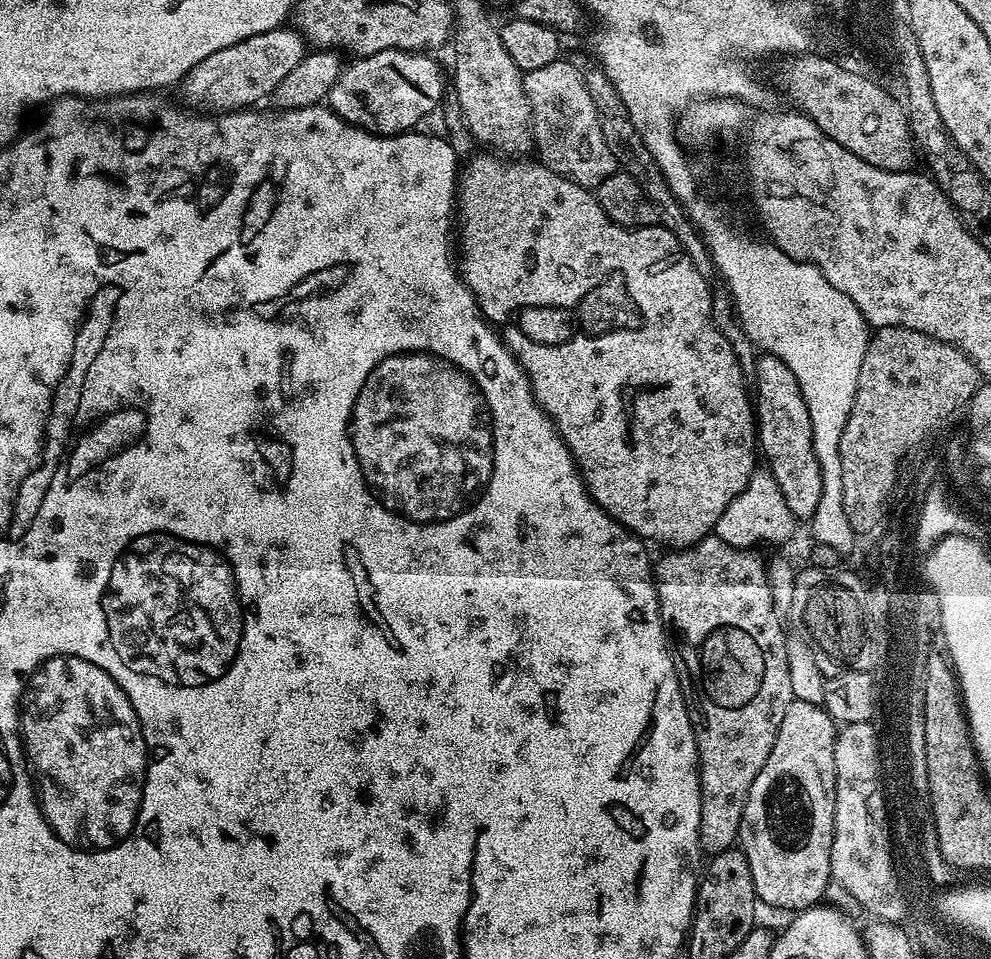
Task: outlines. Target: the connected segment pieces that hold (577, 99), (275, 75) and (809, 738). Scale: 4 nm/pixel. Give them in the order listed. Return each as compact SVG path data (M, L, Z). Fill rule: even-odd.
M565 58L549 65L524 72L524 89L532 107L532 135L539 159L559 176L575 180L577 184L595 186L617 171L616 156L604 137L596 100L584 81L584 76Z
M281 26L266 34L254 34L242 42L234 42L234 46L226 46L222 50L214 50L210 58L202 58L198 66L184 75L178 85L179 99L185 105L205 104L205 109L213 113L248 110L259 100L273 95L282 78L306 55L306 41L295 28Z
M793 699L790 710L786 710L786 718L782 718L782 726L778 726L776 741L770 750L769 756L766 758L766 766L762 766L762 770L758 770L758 778L754 778L756 788L750 786L748 800L744 804L748 807L748 816L742 816L740 819L744 823L744 836L738 840L738 844L740 848L748 844L748 851L743 854L746 859L752 856L750 874L756 872L754 890L756 891L756 899L761 905L769 904L772 908L785 908L788 914L795 914L804 911L805 908L817 907L825 899L824 891L827 889L829 881L832 880L830 850L832 849L832 835L834 834L834 802L836 801L834 746L836 745L837 731L838 725L836 721L829 718L828 713L824 711L821 705ZM752 820L756 820L756 836L752 836Z

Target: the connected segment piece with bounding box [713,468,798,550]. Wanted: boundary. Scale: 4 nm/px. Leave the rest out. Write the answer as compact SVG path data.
M757 468L752 472L750 482L747 483L742 494L734 498L718 518L713 531L720 540L735 548L751 549L757 541L782 544L794 534L798 521L790 512L782 490L774 481L772 473L764 468Z

